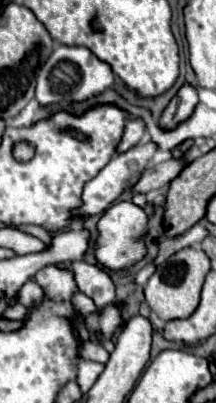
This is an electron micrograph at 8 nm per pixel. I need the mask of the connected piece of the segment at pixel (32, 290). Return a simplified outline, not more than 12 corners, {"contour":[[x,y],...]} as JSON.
{"contour":[[26,281],[18,291],[18,301],[34,307],[44,299],[36,281]]}

